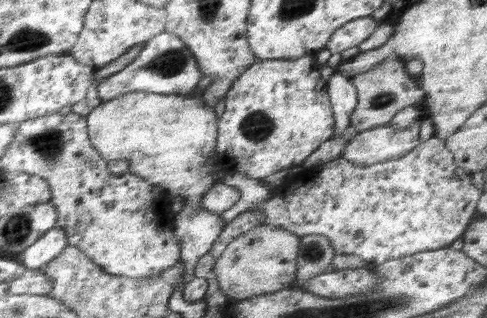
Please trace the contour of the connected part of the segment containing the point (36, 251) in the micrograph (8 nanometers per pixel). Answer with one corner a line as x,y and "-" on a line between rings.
55,226
39,237
33,245
28,246
27,251
19,255
18,258
29,270
42,270
59,256
67,245
66,232

